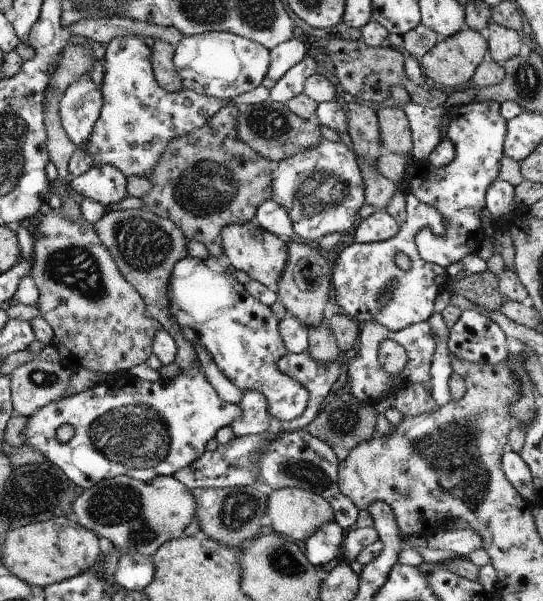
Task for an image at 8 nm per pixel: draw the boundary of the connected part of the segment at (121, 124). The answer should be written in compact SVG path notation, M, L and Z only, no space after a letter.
M126 36L125 38L115 37L111 42L105 44L104 78L99 88L103 91L104 106L93 127L92 135L88 138L85 147L87 153L93 160L93 166L111 164L120 169L126 177L136 176L147 178L153 174L161 159L164 158L165 148L171 140L187 136L190 132L209 124L209 121L223 107L227 107L233 98L223 100L197 94L194 90L182 87L179 92L169 93L161 88L156 80L152 69L152 48L147 46L141 38Z

